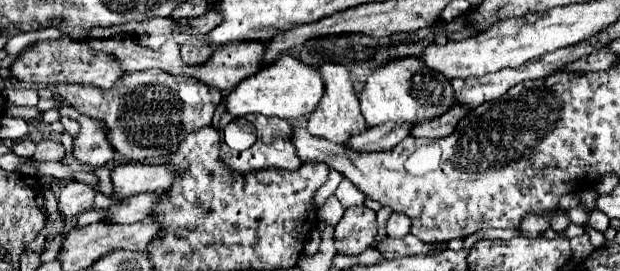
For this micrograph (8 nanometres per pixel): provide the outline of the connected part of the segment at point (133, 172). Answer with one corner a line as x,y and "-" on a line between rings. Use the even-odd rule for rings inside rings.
129,162
111,170
111,182
115,186
115,198
129,198
143,192
157,192
171,188
175,182
175,166
171,164
145,164

